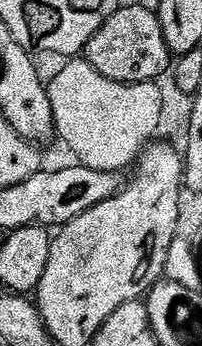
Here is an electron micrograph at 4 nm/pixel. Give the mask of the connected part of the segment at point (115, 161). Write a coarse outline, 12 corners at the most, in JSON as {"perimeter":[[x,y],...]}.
{"perimeter":[[83,57],[47,88],[80,164],[122,172],[154,140],[160,84],[121,84]]}

